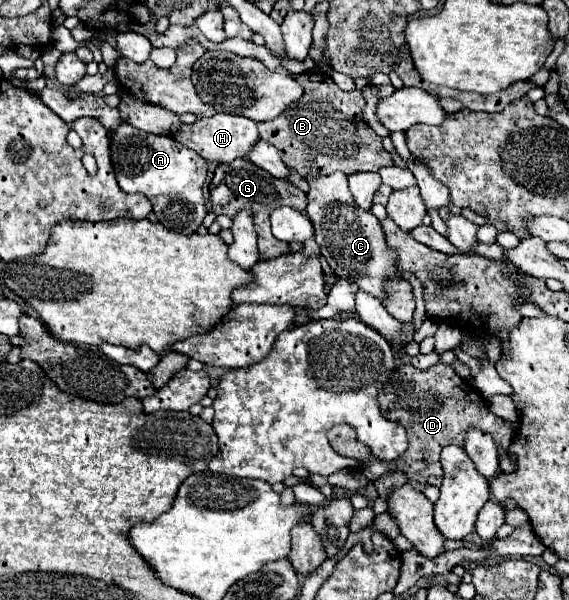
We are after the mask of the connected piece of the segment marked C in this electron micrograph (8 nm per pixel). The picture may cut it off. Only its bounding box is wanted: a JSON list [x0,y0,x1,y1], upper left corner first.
[306,172,398,300]

